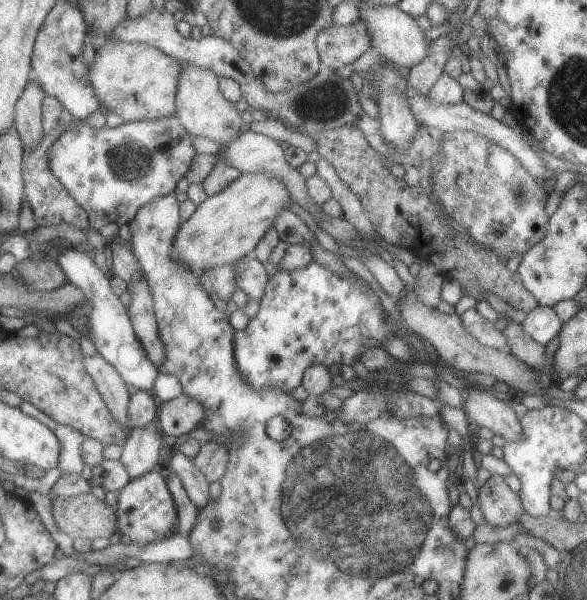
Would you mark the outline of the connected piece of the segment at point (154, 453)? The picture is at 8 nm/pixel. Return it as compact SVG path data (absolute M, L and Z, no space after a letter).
M159 419L145 428L135 428L123 447L122 463L133 480L155 472L161 467L163 432Z

